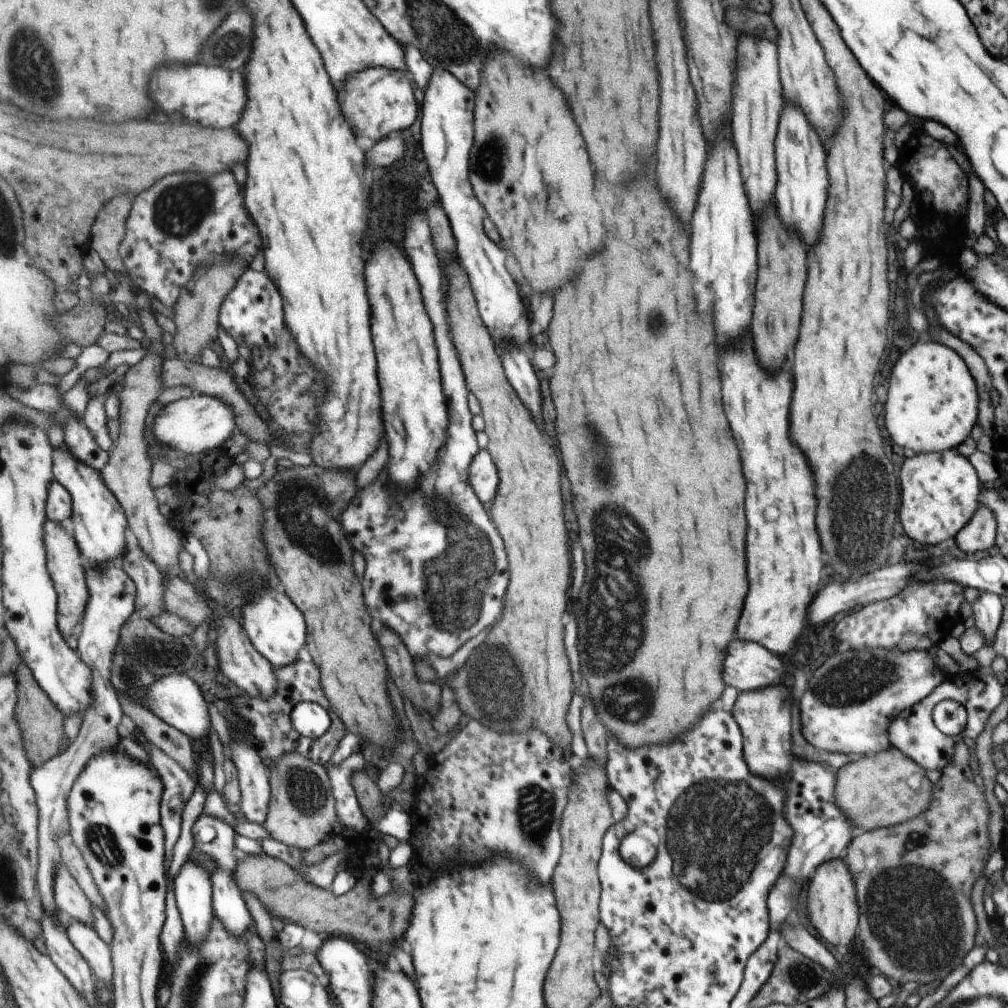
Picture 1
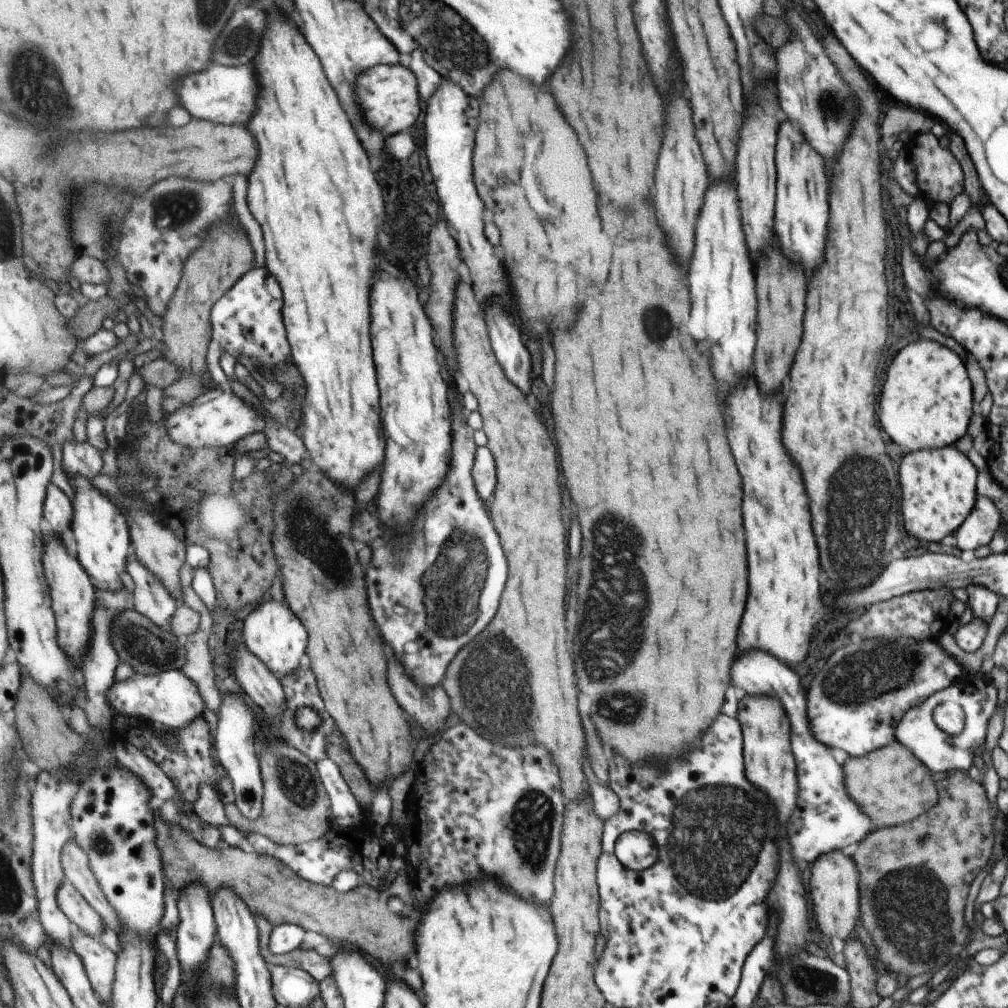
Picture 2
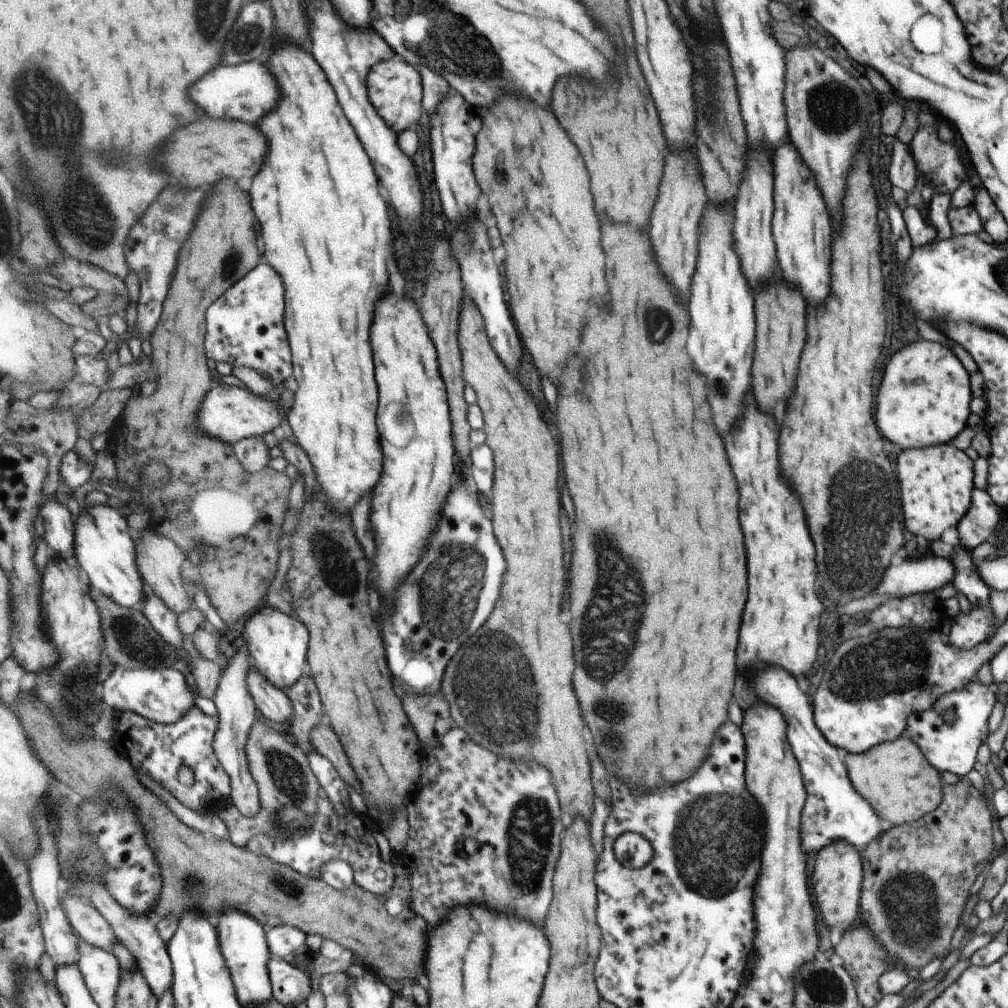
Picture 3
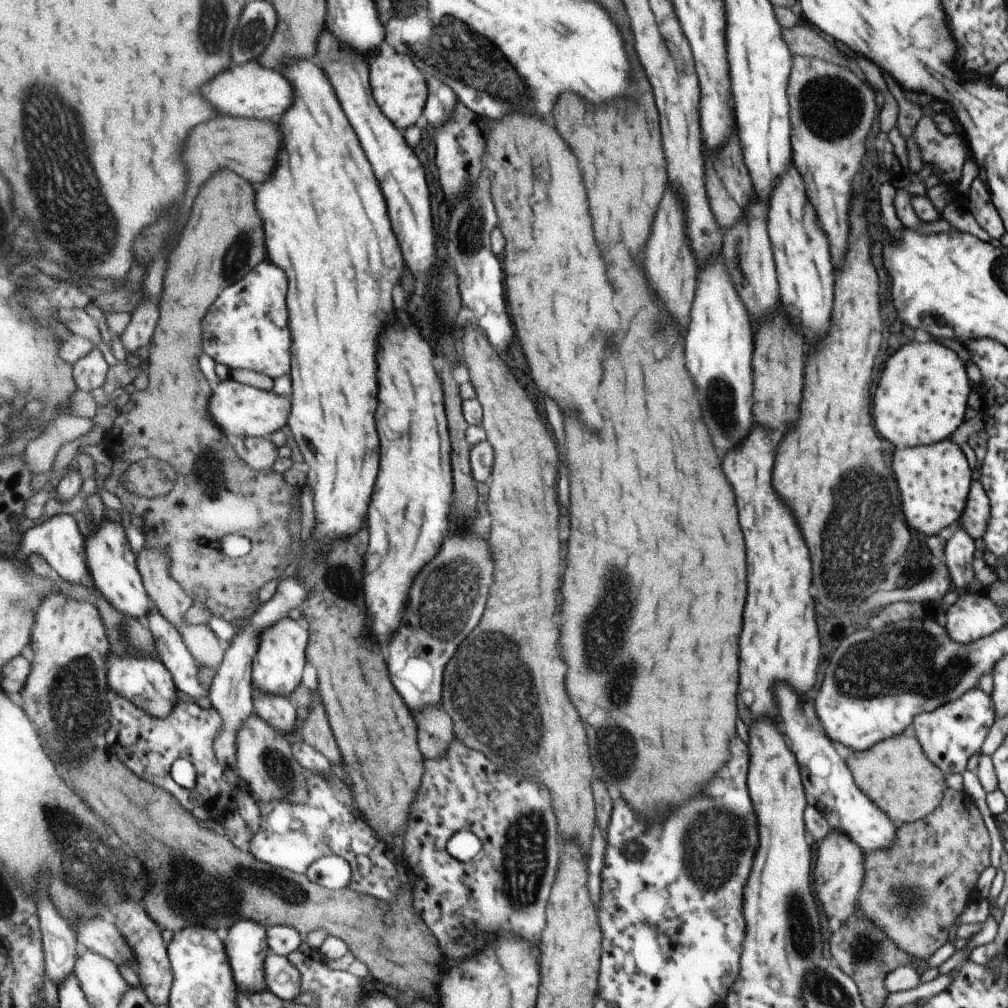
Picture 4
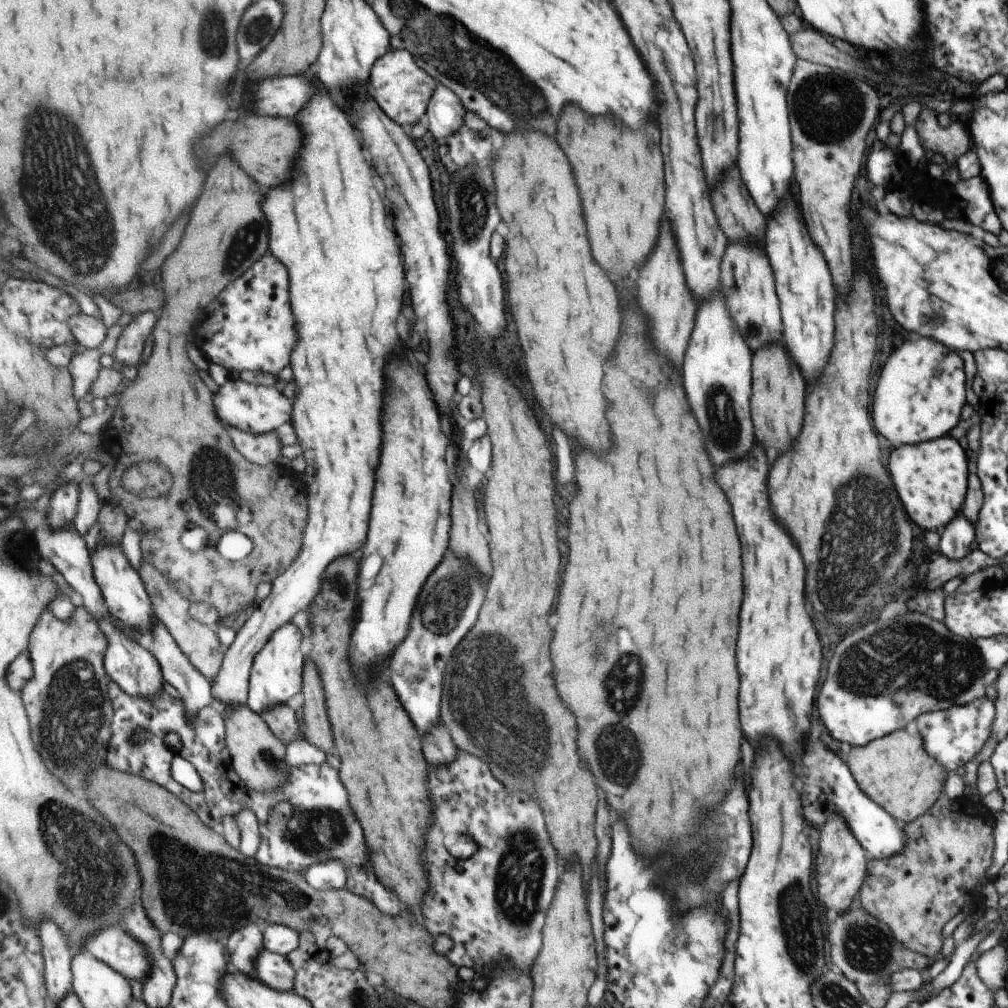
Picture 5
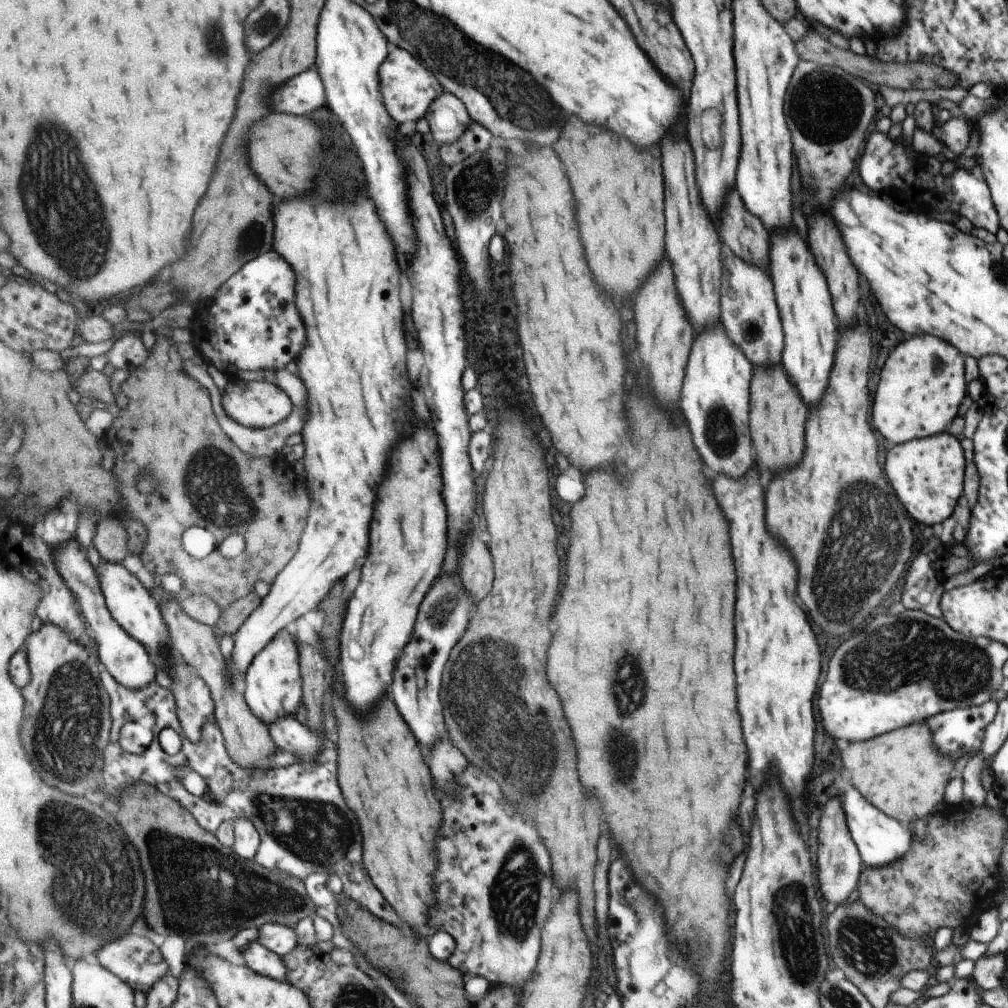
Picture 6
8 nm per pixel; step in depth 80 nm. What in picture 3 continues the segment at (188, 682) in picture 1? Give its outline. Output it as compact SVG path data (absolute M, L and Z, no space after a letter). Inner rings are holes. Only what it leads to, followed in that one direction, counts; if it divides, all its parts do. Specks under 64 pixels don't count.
M118 666L114 672L106 678L101 686L101 698L105 704L109 705L114 711L131 711L149 720L170 725L176 723L190 709L195 707L195 697L197 692L190 687L186 676L178 668L166 669L127 669Z

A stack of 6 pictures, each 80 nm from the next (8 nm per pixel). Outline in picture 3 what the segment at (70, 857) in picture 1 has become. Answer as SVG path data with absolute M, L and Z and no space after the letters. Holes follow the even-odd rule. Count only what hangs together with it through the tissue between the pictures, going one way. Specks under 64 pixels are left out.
M89 881L75 885L74 888L78 894L81 894L89 903L91 903L108 921L115 931L116 938L121 942L135 958L139 964L139 970L145 975L147 982L151 985L153 992L157 996L165 994L165 991L173 986L174 970L172 958L168 951L166 943L160 935L159 924L165 921L163 915L151 913L145 917L137 917L130 910L122 907L105 885L100 885L97 881Z

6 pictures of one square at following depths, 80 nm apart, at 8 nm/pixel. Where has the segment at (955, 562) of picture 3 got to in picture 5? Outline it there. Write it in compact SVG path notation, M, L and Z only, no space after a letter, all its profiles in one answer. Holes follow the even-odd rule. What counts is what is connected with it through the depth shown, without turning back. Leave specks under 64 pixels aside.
M963 515L950 520L938 543L938 554L951 560L959 560L970 553L969 544L974 540L974 526Z

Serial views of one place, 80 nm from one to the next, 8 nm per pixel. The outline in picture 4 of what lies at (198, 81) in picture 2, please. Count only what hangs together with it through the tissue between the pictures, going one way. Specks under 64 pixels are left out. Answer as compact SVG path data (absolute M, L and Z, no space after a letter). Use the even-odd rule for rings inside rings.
M247 62L241 66L233 66L221 76L215 76L215 80L209 82L209 86L203 86L203 96L209 98L209 104L217 112L225 112L231 116L241 116L250 119L275 120L279 122L281 114L285 114L293 104L293 88L285 75L275 69L267 68L259 62Z

